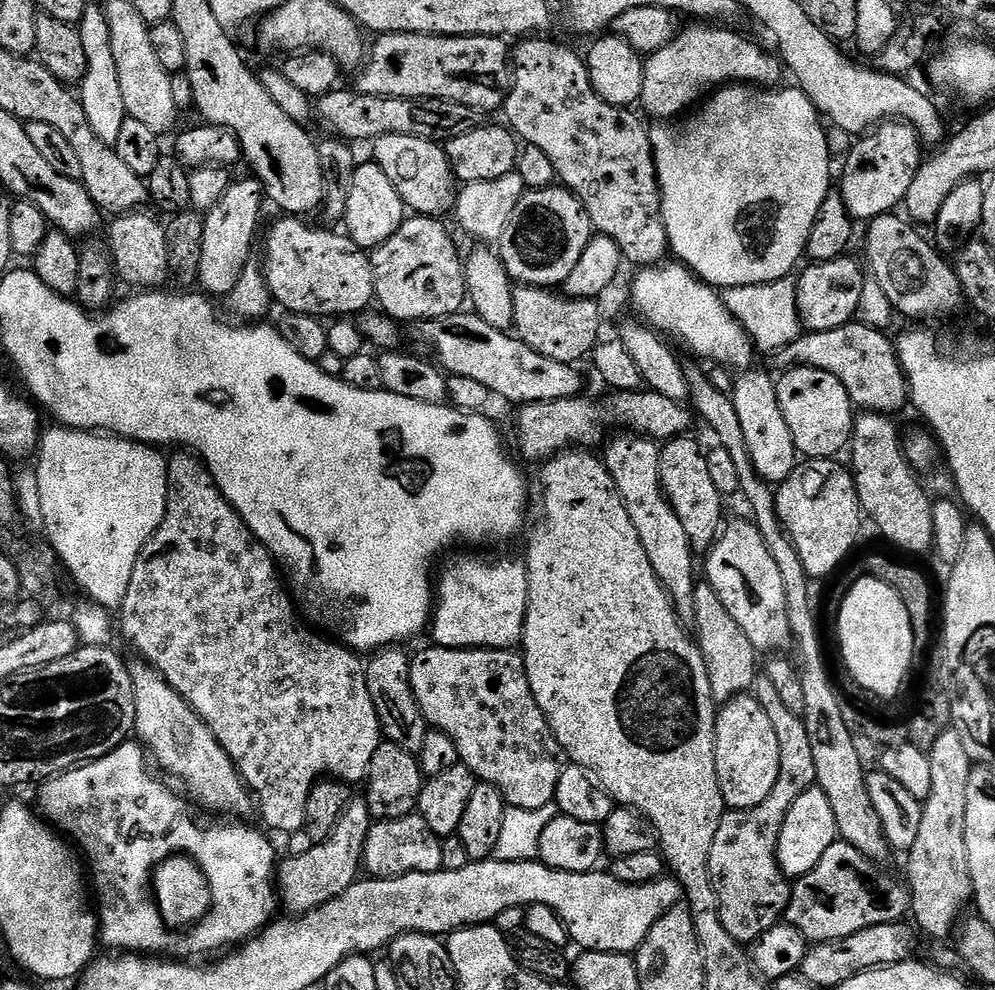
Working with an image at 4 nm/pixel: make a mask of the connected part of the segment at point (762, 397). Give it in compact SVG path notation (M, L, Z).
M748 372L734 384L734 399L738 418L747 436L748 453L761 477L775 482L783 482L794 471L798 463L796 443L791 428L780 408L780 398L776 393L777 381L771 380L764 372Z

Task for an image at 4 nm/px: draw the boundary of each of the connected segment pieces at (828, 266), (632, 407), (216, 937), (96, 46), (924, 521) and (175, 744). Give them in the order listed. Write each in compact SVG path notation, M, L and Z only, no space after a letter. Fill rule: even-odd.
M845 254L830 262L809 263L809 268L799 273L796 294L802 322L808 332L836 330L857 319L866 283L866 268L861 261L860 264L852 254Z
M637 390L634 392L617 391L610 395L612 396L602 401L601 404L596 400L591 400L588 394L581 394L550 402L519 405L517 412L520 413L516 416L517 450L526 459L538 459L537 461L541 458L551 458L565 451L569 445L592 450L597 447L595 444L605 443L604 424L610 423L629 424L632 427L629 429L651 436L657 442L670 441L676 436L685 435L691 429L688 427L692 424L693 413L689 405L674 398L668 398L666 394L651 390Z
M125 742L116 747L110 754L106 754L97 760L89 760L87 764L61 772L59 776L53 776L41 783L40 808L43 819L47 823L63 830L79 847L84 847L83 855L88 855L87 863L90 872L96 875L94 880L94 892L100 895L98 900L98 936L101 941L109 944L109 949L119 950L124 954L171 954L176 958L196 958L192 956L208 956L211 952L223 953L233 946L243 945L245 940L252 939L261 928L273 923L278 908L278 859L276 860L276 848L268 841L267 831L259 832L248 824L220 824L217 828L203 828L196 824L192 812L188 809L189 801L183 795L171 792L154 773L148 769L149 753L145 745L140 742Z
M90 6L78 27L88 55L88 72L79 85L78 99L83 104L84 113L100 140L103 140L106 144L115 145L116 139L122 134L124 122L129 119L129 115L122 94L122 82L118 76L116 55L112 49L112 31L108 29L105 9Z
M865 411L860 415L855 417L852 430L850 467L865 513L890 543L912 552L924 552L927 548L929 551L934 544L934 500L920 485L920 476L908 460L899 426L892 421L895 419L891 415L882 412Z
M146 666L141 672L137 671L135 677L135 735L143 741L155 759L156 756L160 759L166 771L173 772L188 787L187 795L212 812L244 812L251 804L253 807L254 800L246 787L244 776L208 727L207 721L160 672Z

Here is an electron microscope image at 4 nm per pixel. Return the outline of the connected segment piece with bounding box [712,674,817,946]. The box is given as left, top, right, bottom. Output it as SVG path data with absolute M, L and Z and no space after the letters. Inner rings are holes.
M766 674L757 675L754 695L770 714L778 734L780 777L766 802L725 811L712 847L712 867L720 890L722 924L736 941L745 946L785 919L793 885L780 866L780 831L794 802L798 802L806 790L817 787L814 746L810 744L810 730L804 725L803 715L790 710L790 706L782 702L774 682L770 682Z

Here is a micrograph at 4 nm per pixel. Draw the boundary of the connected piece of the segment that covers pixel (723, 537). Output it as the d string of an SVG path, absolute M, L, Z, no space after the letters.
M736 520L732 525L721 531L717 541L707 553L708 576L707 583L722 598L728 610L734 614L734 620L744 628L744 633L750 642L761 653L772 652L775 648L784 648L793 639L792 623L788 617L790 611L790 593L788 585L784 583L784 575L778 566L776 556L768 546L759 523L748 520Z

